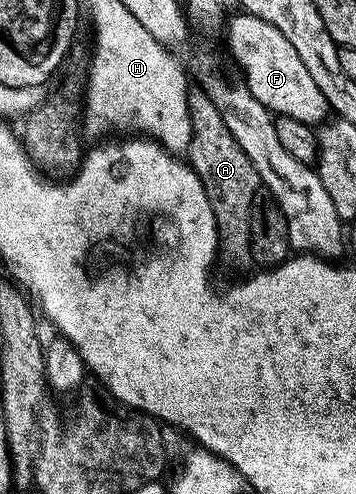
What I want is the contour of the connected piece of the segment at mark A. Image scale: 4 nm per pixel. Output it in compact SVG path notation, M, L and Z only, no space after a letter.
M193 90L189 94L189 117L193 126L191 146L187 153L187 163L199 174L203 186L209 195L211 206L215 210L217 219L217 231L220 236L220 249L230 256L235 263L241 264L250 259L249 238L251 234L251 206L258 188L262 187L261 175L257 173L257 167L253 160L245 153L243 146L239 144L227 128L227 122L223 120L223 114L217 109L217 104L211 102L211 98L203 91Z

